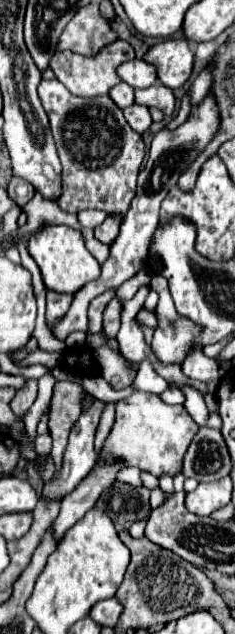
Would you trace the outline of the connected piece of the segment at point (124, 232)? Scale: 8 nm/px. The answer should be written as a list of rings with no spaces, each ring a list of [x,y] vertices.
[[[211,95],[205,97],[205,101],[199,105],[199,107],[193,107],[191,109],[191,115],[189,119],[169,131],[169,129],[161,129],[155,137],[153,137],[153,143],[151,143],[151,149],[149,149],[149,159],[147,159],[147,165],[145,169],[139,173],[139,179],[137,179],[137,189],[135,189],[135,197],[131,201],[131,207],[129,211],[123,215],[123,225],[121,225],[121,231],[119,231],[119,237],[115,239],[115,243],[111,245],[111,251],[109,251],[109,259],[105,261],[105,265],[101,267],[101,277],[87,283],[85,287],[81,287],[75,297],[73,297],[73,303],[71,303],[71,311],[67,311],[63,315],[63,319],[51,329],[51,333],[59,339],[59,341],[65,341],[65,337],[71,333],[71,331],[87,331],[87,307],[89,307],[89,301],[97,295],[101,295],[103,291],[111,289],[111,287],[119,287],[123,285],[129,277],[133,277],[139,269],[145,267],[145,261],[147,261],[147,243],[153,235],[153,231],[157,229],[157,223],[159,223],[159,207],[161,207],[161,201],[165,199],[165,195],[169,193],[169,189],[173,185],[177,185],[177,177],[183,173],[183,169],[187,169],[195,157],[199,155],[199,151],[203,151],[203,147],[213,139],[215,131],[219,129],[219,113],[217,113],[217,107],[215,107],[215,99],[211,99]]]

